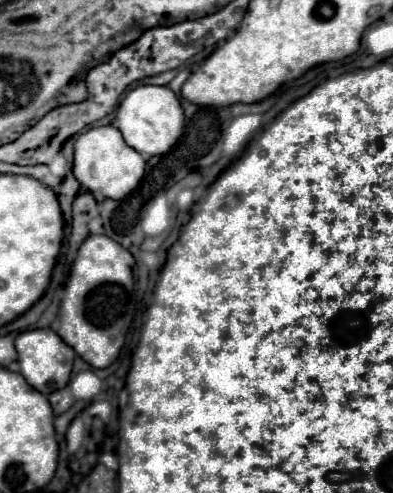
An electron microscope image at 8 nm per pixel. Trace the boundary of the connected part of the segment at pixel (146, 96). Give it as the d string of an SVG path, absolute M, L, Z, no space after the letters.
M139 85L131 89L121 101L115 117L115 125L123 133L125 143L147 157L167 153L173 147L173 143L181 137L183 123L183 107L177 95L167 85Z

